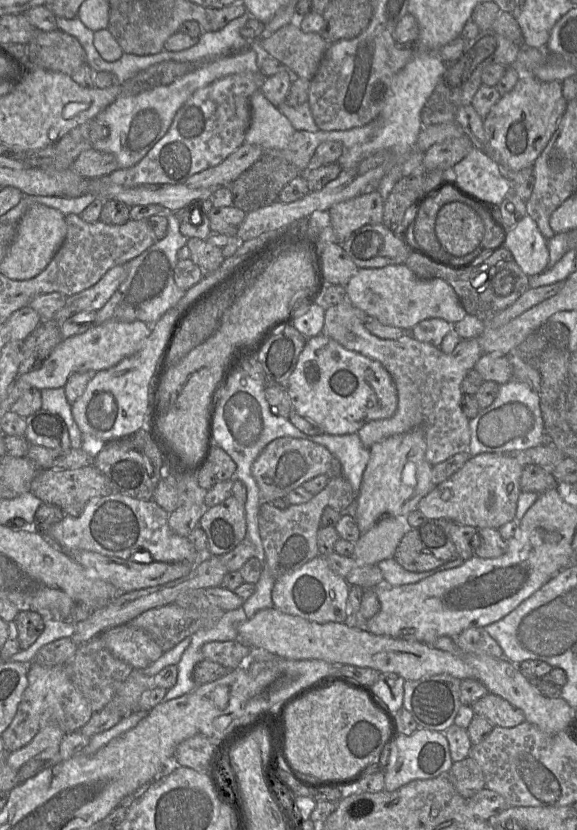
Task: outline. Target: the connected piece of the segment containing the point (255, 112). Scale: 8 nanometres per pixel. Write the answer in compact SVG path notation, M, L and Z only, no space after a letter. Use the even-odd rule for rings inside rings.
M261 89L252 94L250 107L251 123L245 143L259 145L265 151L286 148L296 130L278 107L267 100Z

